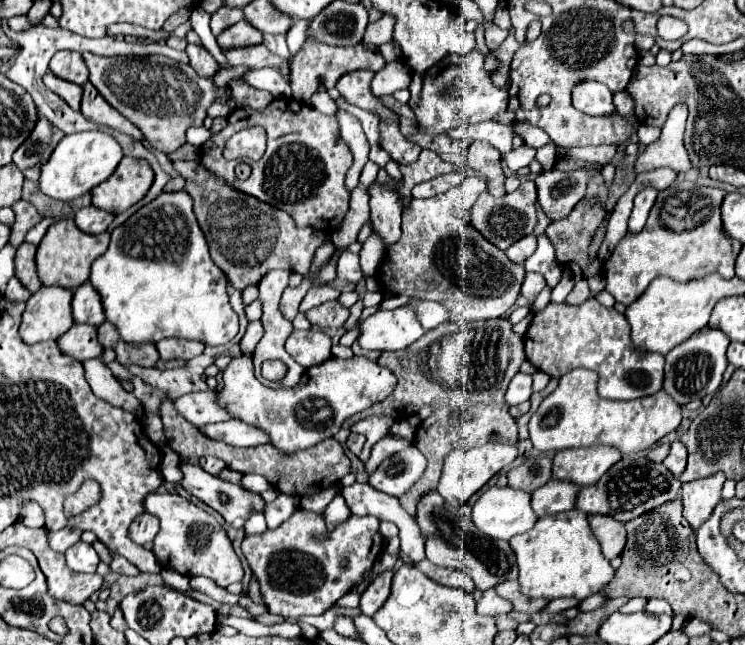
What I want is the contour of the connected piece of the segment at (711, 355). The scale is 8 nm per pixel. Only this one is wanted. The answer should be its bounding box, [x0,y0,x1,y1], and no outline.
[663,328,729,406]

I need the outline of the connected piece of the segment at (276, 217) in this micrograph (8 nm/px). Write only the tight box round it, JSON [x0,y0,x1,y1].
[175,162,325,290]

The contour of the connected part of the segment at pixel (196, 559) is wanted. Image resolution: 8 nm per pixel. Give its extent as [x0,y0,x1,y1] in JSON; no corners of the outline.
[145,492,243,588]

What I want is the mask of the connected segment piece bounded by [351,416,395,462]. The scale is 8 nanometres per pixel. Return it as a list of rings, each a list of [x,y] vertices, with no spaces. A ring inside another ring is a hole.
[[[371,416],[371,418],[365,418],[351,426],[351,432],[357,432],[357,434],[363,434],[366,437],[367,441],[359,455],[363,462],[369,459],[373,445],[387,434],[387,430],[391,428],[393,422],[395,420],[387,418],[387,416]]]

